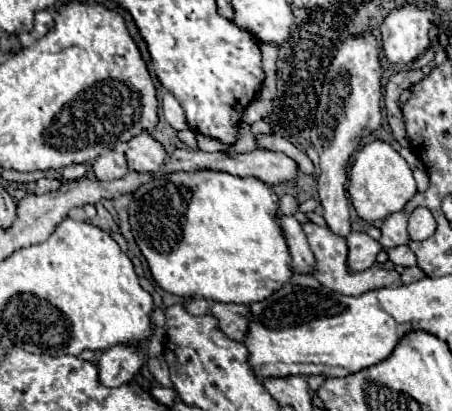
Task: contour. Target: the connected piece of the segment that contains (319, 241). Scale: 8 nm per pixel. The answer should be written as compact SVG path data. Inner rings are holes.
M306 223L302 225L304 227L304 233L308 235L308 243L310 243L310 249L316 257L316 267L312 271L312 275L328 289L332 291L338 291L342 295L362 295L366 291L372 291L372 289L380 289L380 287L390 287L394 283L400 281L400 273L396 269L382 269L382 267L370 267L368 271L350 271L348 269L348 245L346 245L346 239L332 233L328 227L320 227L320 225L314 225L314 223Z

